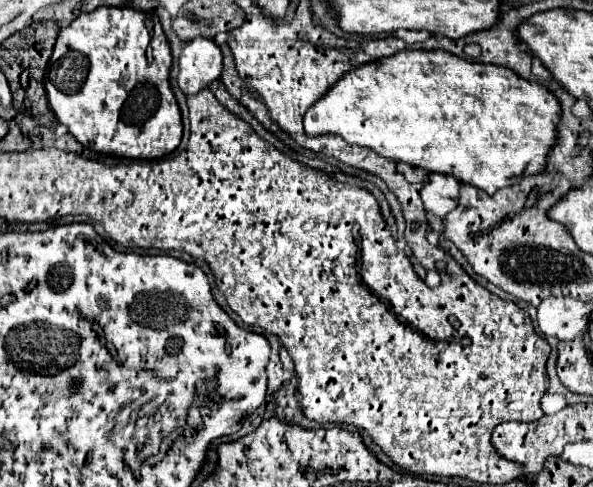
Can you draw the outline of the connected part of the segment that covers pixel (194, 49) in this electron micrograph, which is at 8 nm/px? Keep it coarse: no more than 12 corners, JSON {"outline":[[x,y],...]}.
{"outline":[[210,38],[184,44],[180,90],[198,94],[220,76],[222,52]]}

